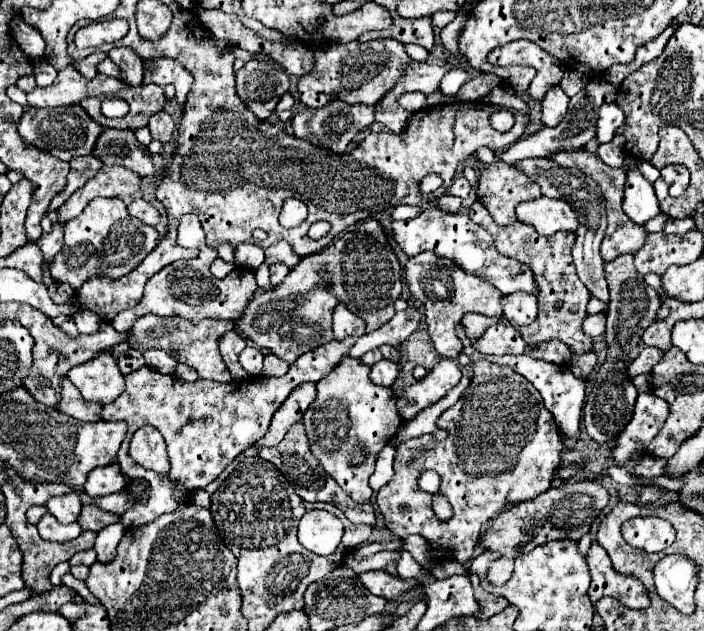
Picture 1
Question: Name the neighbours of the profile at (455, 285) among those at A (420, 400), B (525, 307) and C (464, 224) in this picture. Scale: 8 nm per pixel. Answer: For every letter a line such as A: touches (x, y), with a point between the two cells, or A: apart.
A: touches (448, 358)
B: touches (502, 306)
C: touches (460, 267)

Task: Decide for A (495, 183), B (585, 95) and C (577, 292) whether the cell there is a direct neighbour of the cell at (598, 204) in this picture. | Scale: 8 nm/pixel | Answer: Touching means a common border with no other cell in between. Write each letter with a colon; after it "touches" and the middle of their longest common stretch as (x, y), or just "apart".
A: touches (529, 178)
B: touches (531, 157)
C: touches (575, 268)

